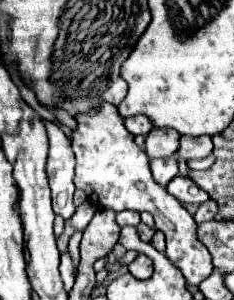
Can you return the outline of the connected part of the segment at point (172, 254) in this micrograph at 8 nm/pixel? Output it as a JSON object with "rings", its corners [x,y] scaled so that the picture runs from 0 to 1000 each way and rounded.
{"rings":[[[432,340],[423,360],[372,367],[363,380],[329,380],[321,407],[329,427],[303,433],[312,507],[329,527],[321,620],[355,633],[380,673],[397,673],[406,687],[466,693],[491,707],[645,707],[671,767],[714,787],[714,860],[782,907],[808,947],[859,947],[910,907],[910,880],[893,833],[833,793],[842,747],[825,720],[782,693],[782,680],[654,600],[637,567],[637,527],[611,493],[568,473],[568,453],[534,433],[526,393],[509,387],[500,360],[466,340]]]}

